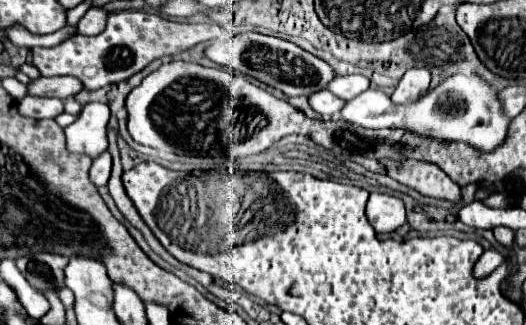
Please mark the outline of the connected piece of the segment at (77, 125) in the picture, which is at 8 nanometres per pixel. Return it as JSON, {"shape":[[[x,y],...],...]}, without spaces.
{"shape":[[[88,103],[66,131],[66,147],[70,153],[82,153],[96,159],[108,147],[106,125],[110,109],[104,103]]]}

